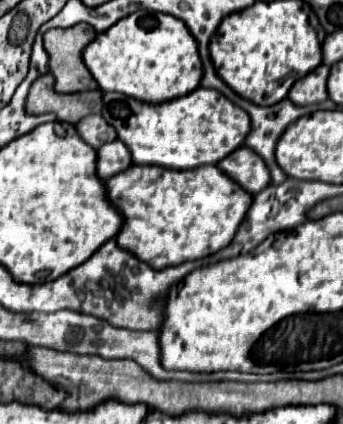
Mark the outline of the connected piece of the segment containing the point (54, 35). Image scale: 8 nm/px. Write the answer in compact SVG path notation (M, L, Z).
M78 23L72 25L68 29L48 29L44 33L44 49L50 57L48 61L48 71L54 75L56 83L54 89L58 93L74 93L74 91L84 91L84 89L98 89L98 83L94 81L94 77L90 75L90 71L84 67L82 61L82 51L86 47L86 43L90 43L94 39L94 29Z

